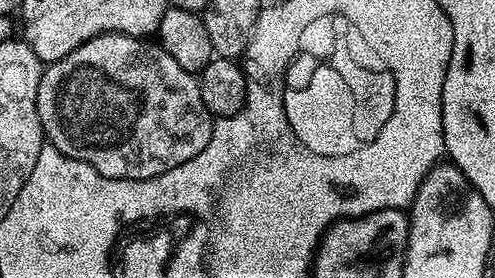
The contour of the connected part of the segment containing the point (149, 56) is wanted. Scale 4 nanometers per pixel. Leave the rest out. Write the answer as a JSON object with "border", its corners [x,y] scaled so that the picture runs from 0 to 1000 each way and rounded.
{"border":[[[204,122],[162,158],[162,173],[137,187],[137,201],[99,227],[87,248],[85,284],[73,331],[73,388],[81,417],[85,478],[91,507],[117,536],[129,561],[176,583],[180,597],[194,604],[194,619],[202,619],[214,640],[313,640],[380,576],[388,576],[388,561],[396,561],[396,547],[412,547],[412,518],[420,518],[420,504],[428,489],[434,428],[426,421],[412,381],[400,291],[402,284],[394,270],[364,245],[364,230],[356,230],[356,216],[347,216],[347,201],[339,201],[339,187],[331,187],[331,173],[319,162],[317,147],[269,137],[257,122]]]}

